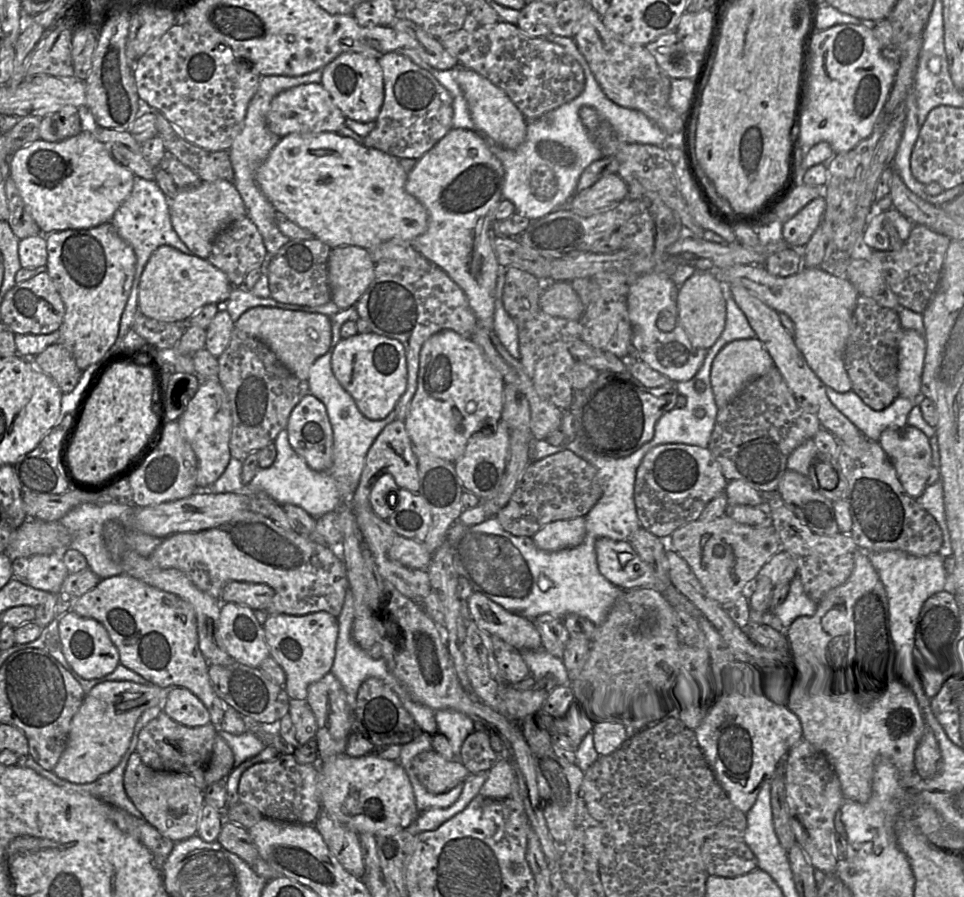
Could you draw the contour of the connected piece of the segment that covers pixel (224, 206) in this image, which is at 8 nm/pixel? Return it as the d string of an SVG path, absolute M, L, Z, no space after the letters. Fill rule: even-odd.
M226 180L200 182L197 186L180 189L169 201L172 226L193 255L207 259L216 236L234 221L246 216L246 209L236 187Z

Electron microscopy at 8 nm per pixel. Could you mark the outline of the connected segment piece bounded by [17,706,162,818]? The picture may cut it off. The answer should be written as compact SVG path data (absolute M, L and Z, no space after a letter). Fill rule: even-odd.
M155 706L147 709L141 714L135 724L129 746L118 764L108 773L100 776L93 782L77 784L61 779L51 770L47 770L39 765L32 757L28 755L19 758L17 765L35 771L55 785L58 785L67 791L73 791L82 795L91 795L112 806L124 810L134 817L141 818L141 813L136 809L125 792L123 776L130 755L136 751L139 732L150 720L157 717L161 711L162 708L160 706Z

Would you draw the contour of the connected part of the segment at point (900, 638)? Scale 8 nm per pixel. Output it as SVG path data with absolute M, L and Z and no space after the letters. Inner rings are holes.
M898 550L867 554L887 593L889 630L895 661L925 721L929 696L922 694L917 683L917 665L921 657L917 656L915 650L915 635L918 618L925 601L936 593L946 591L945 557L940 554L916 557Z

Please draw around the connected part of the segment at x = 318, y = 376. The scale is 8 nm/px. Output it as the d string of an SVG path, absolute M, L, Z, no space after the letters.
M354 305L345 310L340 310L329 318L332 328L330 348L312 364L307 382L309 393L318 398L327 410L334 437L333 464L327 472L318 472L311 469L291 447L288 433L284 429L273 441L277 450L274 463L269 468L259 468L252 481L246 485L247 493L264 491L280 505L292 504L298 506L315 518L339 509L343 503L350 502L359 484L365 458L370 447L385 426L399 420L397 408L400 401L386 418L370 420L360 412L352 396L340 385L331 368L333 349L342 339L340 336L341 326L346 321L356 321L359 317Z

